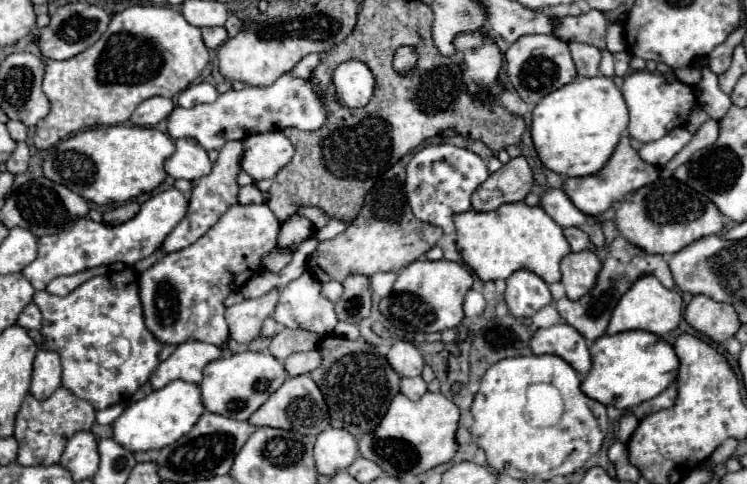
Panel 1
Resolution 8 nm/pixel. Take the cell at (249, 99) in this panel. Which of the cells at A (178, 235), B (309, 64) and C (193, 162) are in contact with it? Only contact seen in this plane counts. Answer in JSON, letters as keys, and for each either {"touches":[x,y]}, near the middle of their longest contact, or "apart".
{"A":{"touches":[228,141]},"B":{"touches":[298,77]},"C":{"touches":[195,141]}}

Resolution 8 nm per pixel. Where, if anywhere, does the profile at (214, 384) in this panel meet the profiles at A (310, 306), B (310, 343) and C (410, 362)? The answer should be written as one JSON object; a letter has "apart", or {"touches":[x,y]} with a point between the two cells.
{"A":"apart","B":{"touches":[273,355]},"C":"apart"}

